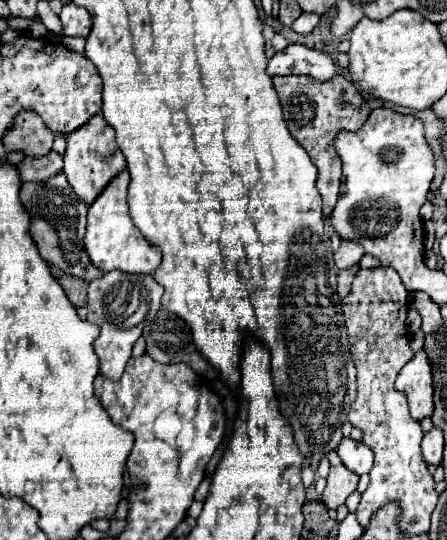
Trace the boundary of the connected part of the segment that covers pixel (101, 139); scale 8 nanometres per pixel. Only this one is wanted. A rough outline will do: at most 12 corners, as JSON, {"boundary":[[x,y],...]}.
{"boundary":[[101,114],[67,136],[63,172],[91,204],[125,168]]}

